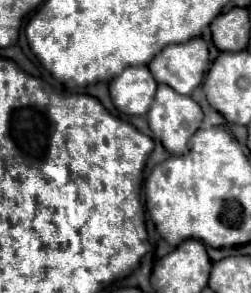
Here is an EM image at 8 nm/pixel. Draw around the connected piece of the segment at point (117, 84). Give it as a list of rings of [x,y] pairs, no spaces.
[[[145,65],[127,67],[109,83],[109,93],[113,105],[119,113],[127,115],[127,122],[134,117],[147,121],[147,113],[155,99],[157,81]]]

